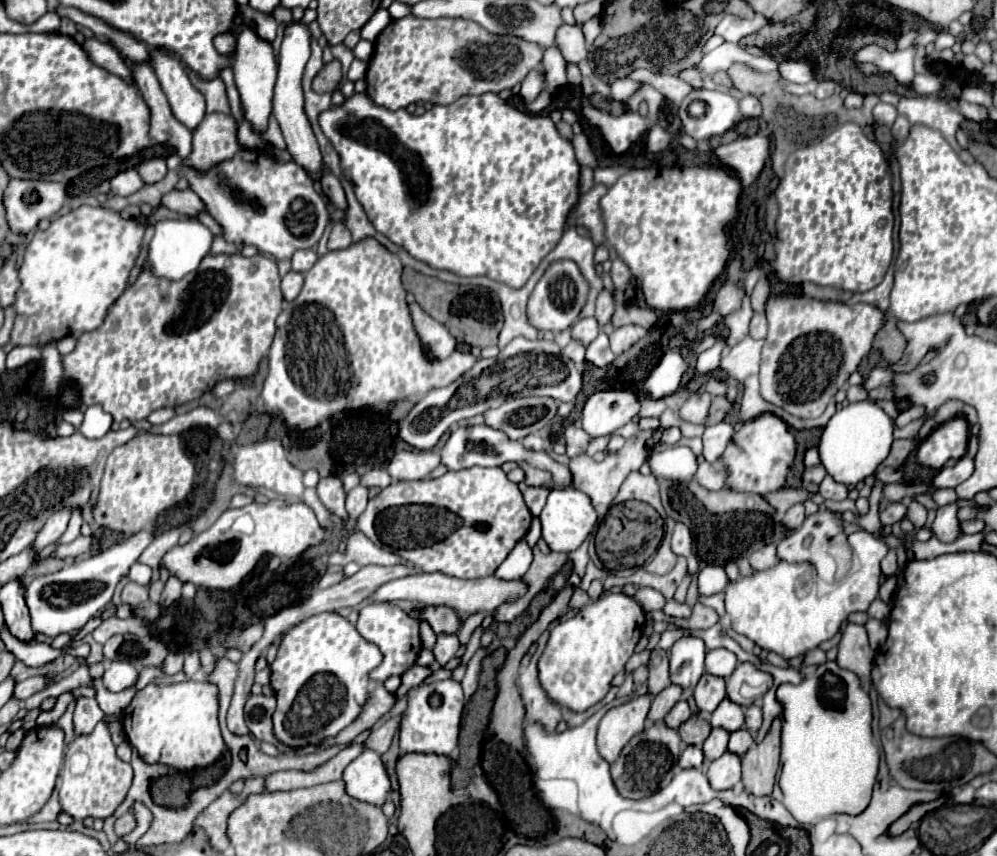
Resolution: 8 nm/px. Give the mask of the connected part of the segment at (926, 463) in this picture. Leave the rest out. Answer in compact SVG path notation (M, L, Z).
M957 414L939 424L927 438L917 444L917 462L929 470L941 470L947 462L959 460L967 452L969 424L967 418Z

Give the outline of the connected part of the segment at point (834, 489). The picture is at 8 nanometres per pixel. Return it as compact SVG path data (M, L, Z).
M825 476L823 482L819 484L819 494L825 500L829 500L829 498L831 500L845 500L847 498L847 486L835 482L831 476Z

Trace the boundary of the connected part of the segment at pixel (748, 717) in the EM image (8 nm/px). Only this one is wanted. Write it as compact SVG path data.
M753 704L751 708L745 710L745 728L751 734L757 734L759 726L761 726L761 708L757 704Z

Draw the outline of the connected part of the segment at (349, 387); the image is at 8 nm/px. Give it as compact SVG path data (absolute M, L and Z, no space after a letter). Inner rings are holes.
M361 240L359 244L351 244L345 250L335 250L335 252L321 256L315 262L315 266L309 272L305 272L305 284L303 284L301 294L293 302L285 302L283 312L277 316L277 334L269 348L269 374L267 374L267 378L263 382L263 390L261 390L261 398L265 402L265 412L281 416L287 422L287 426L291 426L293 430L307 430L307 428L315 428L321 420L327 420L329 416L343 412L343 410L357 410L363 406L371 408L371 406L377 406L383 402L419 400L433 388L449 386L449 382L455 382L457 378L461 378L475 364L475 358L471 354L463 354L459 350L453 352L449 356L449 360L443 360L443 362L429 360L425 356L425 352L421 350L421 344L419 344L419 336L411 324L409 308L405 302L405 290L401 286L401 270L403 270L401 260L395 254L391 254L387 248L383 248L377 240Z

